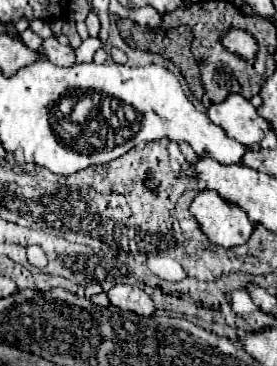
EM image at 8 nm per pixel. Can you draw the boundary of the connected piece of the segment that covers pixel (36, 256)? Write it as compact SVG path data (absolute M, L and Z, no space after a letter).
M28 246L28 262L30 264L34 264L36 268L44 268L46 266L46 254L44 254L44 250L40 248L40 246Z

